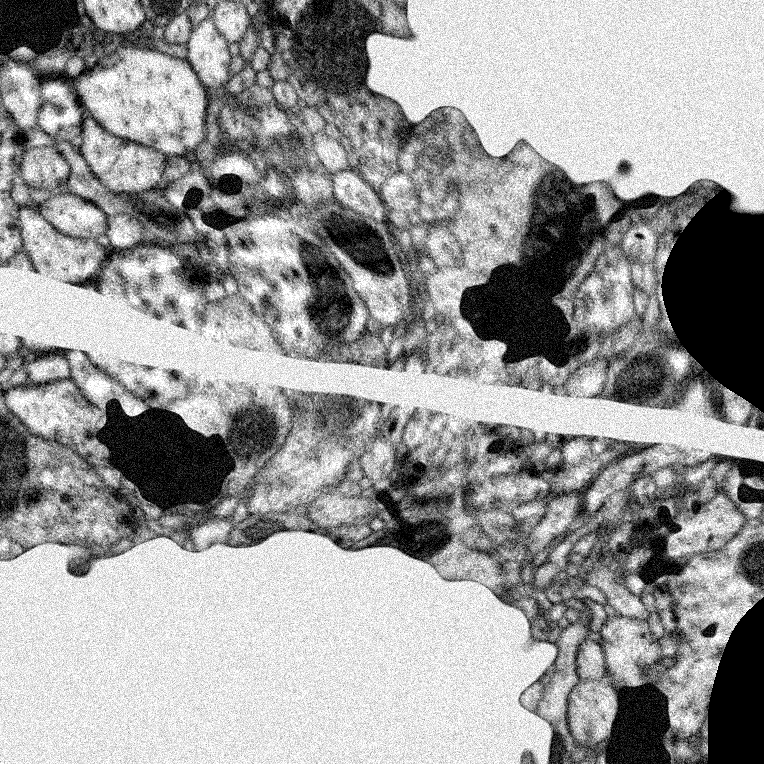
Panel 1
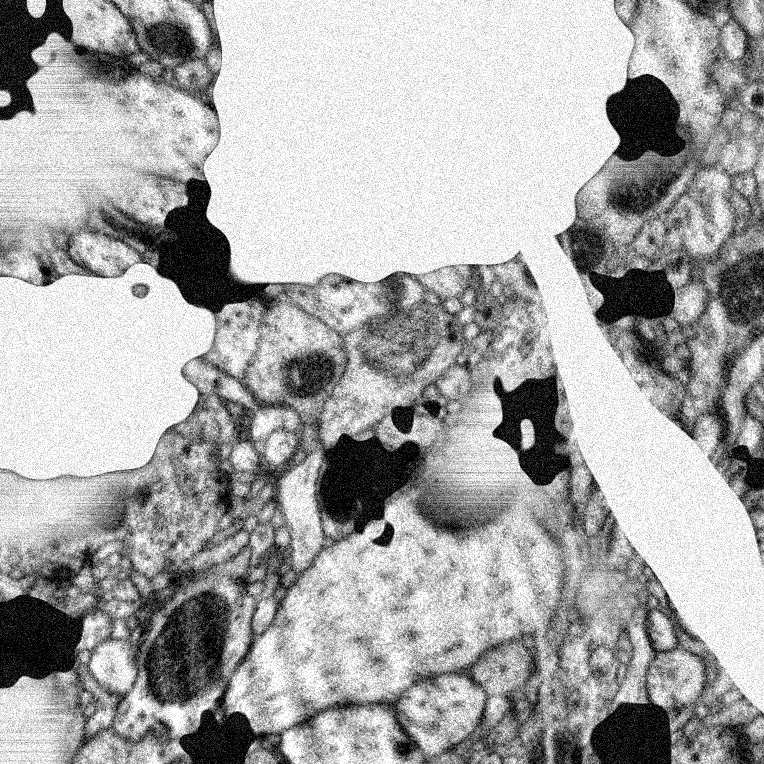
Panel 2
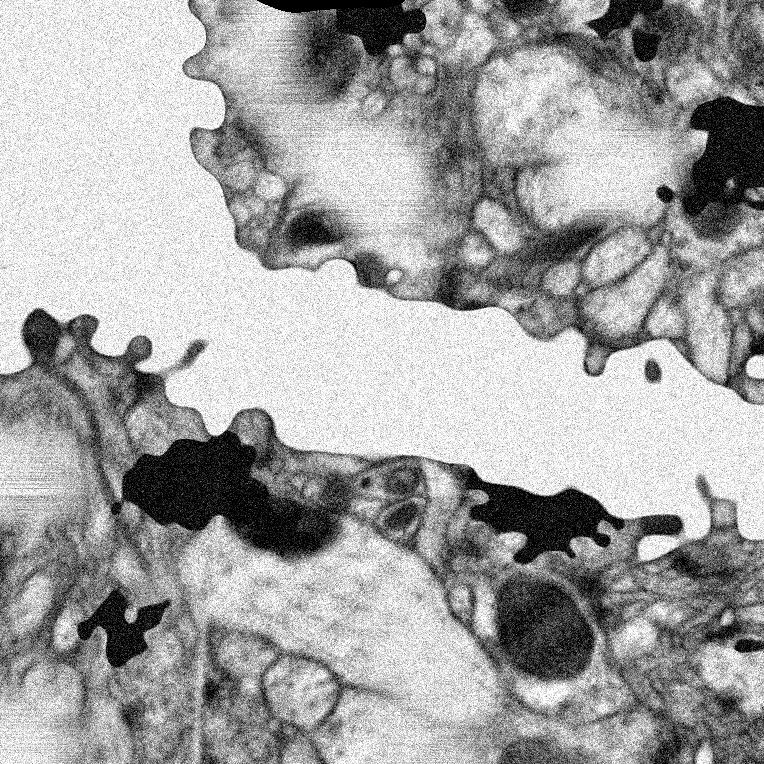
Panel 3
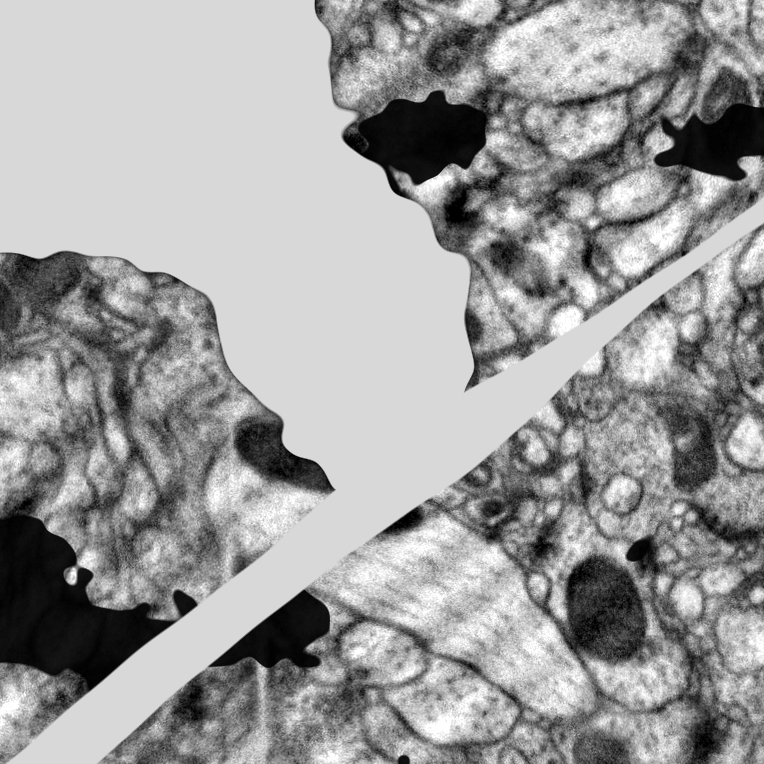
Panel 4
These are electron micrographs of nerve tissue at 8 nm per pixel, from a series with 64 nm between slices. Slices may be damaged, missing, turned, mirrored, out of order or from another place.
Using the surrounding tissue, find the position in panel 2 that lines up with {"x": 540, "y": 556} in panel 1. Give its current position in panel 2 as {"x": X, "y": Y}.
{"x": 599, "y": 529}

